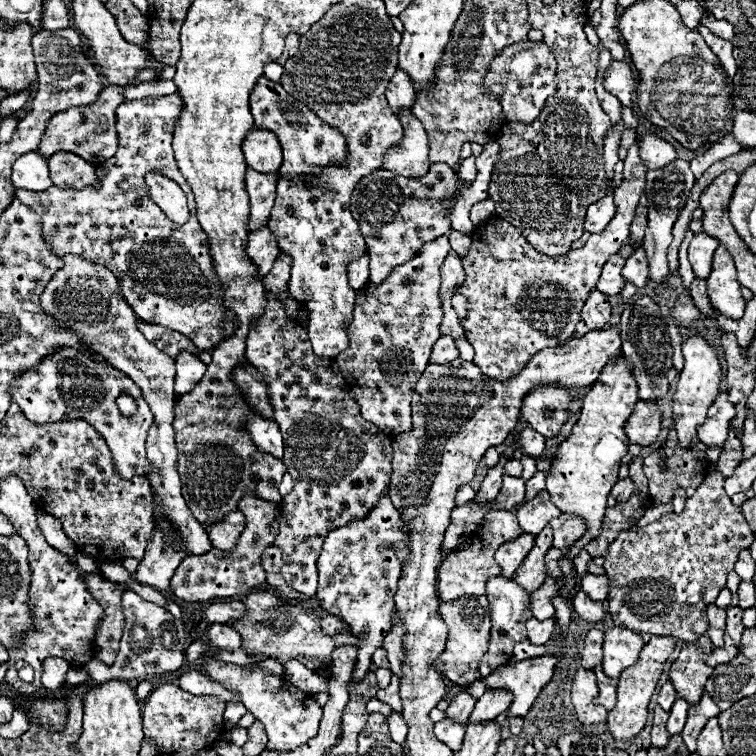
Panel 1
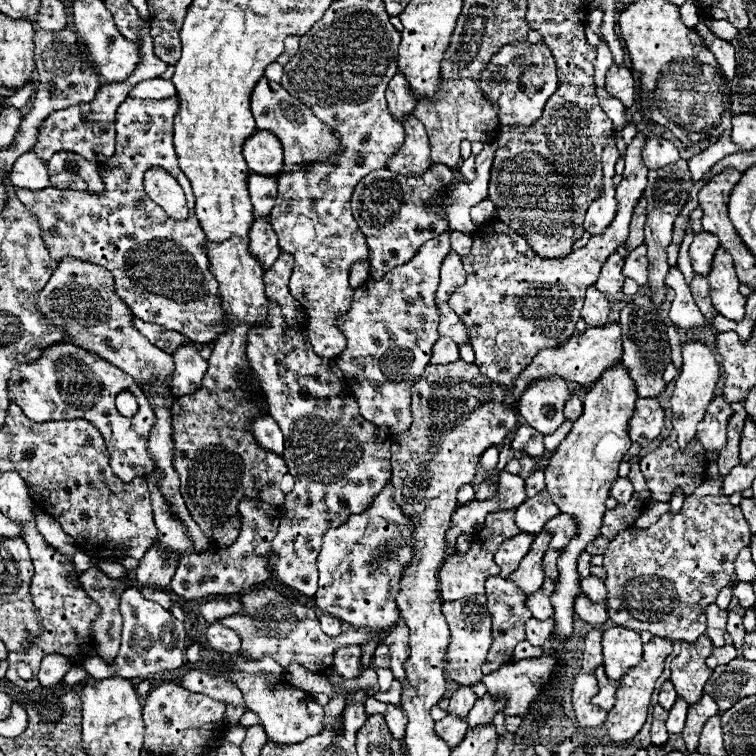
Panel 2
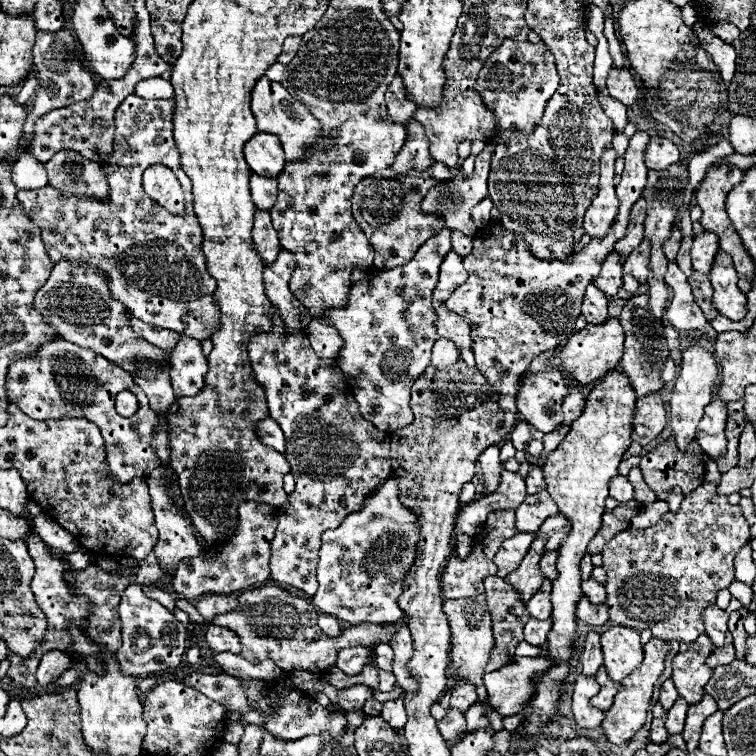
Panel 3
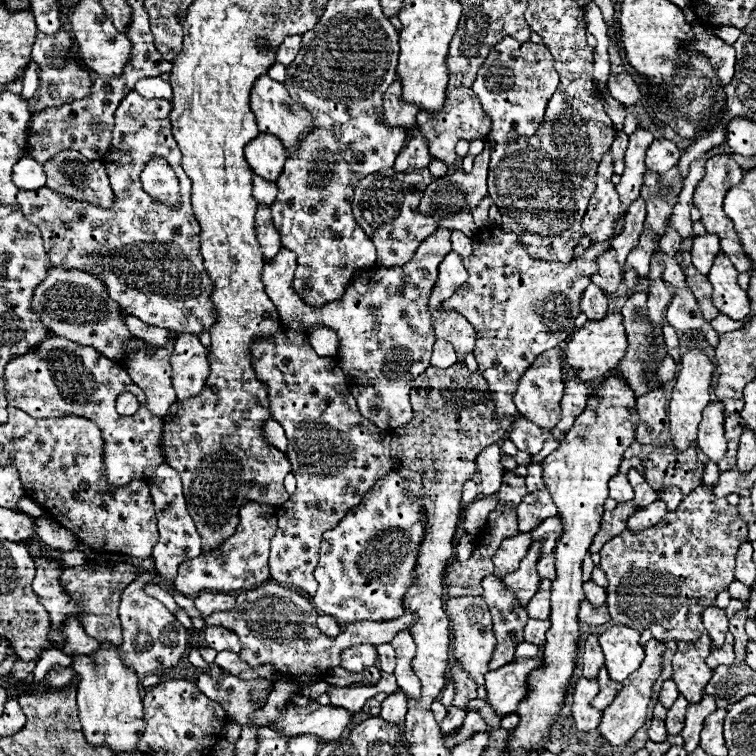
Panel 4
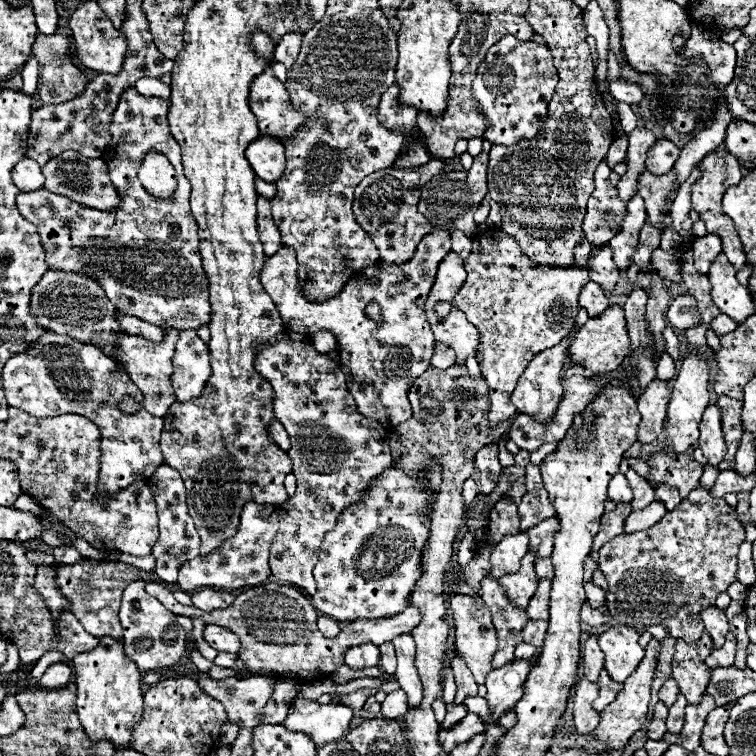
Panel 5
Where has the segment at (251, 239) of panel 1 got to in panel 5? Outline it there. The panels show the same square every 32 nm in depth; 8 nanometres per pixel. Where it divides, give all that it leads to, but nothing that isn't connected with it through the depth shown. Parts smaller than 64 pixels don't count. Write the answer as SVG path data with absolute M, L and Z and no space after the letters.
M264 198L258 200L256 224L258 224L258 232L260 232L260 242L264 246L264 256L274 256L280 250L282 242L280 242L280 232L274 226L274 220L272 220L270 202L264 200Z

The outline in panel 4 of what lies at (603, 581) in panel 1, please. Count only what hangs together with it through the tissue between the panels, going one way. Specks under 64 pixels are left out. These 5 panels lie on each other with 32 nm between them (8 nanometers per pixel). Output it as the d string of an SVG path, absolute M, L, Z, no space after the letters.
M588 580L588 582L584 582L584 592L586 592L586 600L590 602L590 604L594 604L594 606L602 606L604 602L606 602L606 590L602 588L602 586L598 586L596 582L592 582L592 580Z

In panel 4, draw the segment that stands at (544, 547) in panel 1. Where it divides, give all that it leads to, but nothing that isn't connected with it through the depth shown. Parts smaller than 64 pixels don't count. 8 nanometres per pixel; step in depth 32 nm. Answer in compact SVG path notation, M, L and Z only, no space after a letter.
M534 542L526 554L526 558L520 562L520 568L508 576L502 578L502 582L516 594L518 602L522 606L528 604L528 600L536 594L536 588L540 586L540 574L536 570L536 564L540 560L540 542Z

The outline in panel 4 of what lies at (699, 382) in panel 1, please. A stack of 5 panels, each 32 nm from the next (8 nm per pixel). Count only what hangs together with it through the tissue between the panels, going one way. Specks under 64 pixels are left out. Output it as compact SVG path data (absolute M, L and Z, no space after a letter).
M690 348L682 354L680 360L680 372L670 396L670 436L678 452L684 452L698 436L698 424L702 420L702 410L710 404L710 384L716 374L716 366L710 360L710 356L702 348Z

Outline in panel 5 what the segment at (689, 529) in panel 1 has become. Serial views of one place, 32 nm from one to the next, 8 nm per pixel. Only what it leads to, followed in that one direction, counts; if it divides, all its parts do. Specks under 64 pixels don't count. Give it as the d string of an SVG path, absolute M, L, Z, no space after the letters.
M696 488L696 490L692 490L692 492L680 502L680 506L678 506L676 510L668 512L668 514L666 514L658 524L654 524L652 528L640 530L640 532L632 532L632 534L626 534L626 532L624 532L624 534L616 536L614 540L610 540L608 544L604 544L604 546L600 548L600 560L598 560L598 566L600 566L600 570L604 572L604 576L606 576L606 580L608 580L608 604L606 604L606 606L608 606L610 614L612 614L614 622L624 624L624 626L628 626L628 628L636 628L638 632L648 630L656 640L674 638L674 640L696 642L696 640L702 636L702 632L704 632L704 624L702 624L702 620L700 620L700 612L702 612L704 608L708 608L708 606L714 606L716 596L718 596L720 592L726 592L728 586L730 586L732 582L736 582L736 554L738 554L738 546L740 546L744 540L746 540L746 530L744 530L744 524L742 524L742 522L738 520L738 516L736 516L736 508L734 508L734 506L728 506L728 504L724 502L724 498L714 498L714 496L710 496L708 488Z

